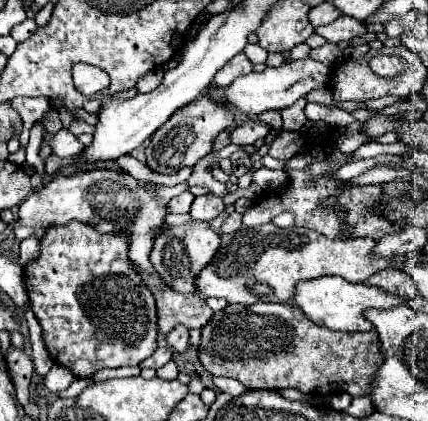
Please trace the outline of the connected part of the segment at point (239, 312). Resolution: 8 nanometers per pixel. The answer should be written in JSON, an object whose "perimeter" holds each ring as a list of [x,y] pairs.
{"perimeter":[[[257,302],[253,306],[229,304],[225,310],[213,314],[209,324],[201,330],[199,360],[213,376],[235,378],[247,388],[295,388],[303,394],[329,394],[337,392],[347,384],[351,398],[371,396],[371,384],[379,366],[383,364],[381,342],[377,332],[333,332],[317,326],[303,316],[303,310],[295,304],[273,304]]]}

